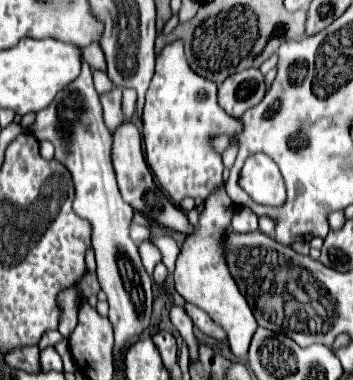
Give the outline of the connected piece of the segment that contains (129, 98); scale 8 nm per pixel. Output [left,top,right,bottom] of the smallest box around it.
[121,88,137,120]

